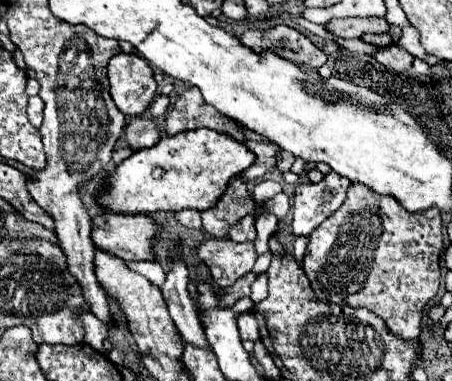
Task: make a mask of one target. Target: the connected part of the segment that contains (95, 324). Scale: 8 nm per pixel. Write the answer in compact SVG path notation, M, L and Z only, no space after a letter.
M83 313L81 321L85 325L85 343L91 345L93 349L105 355L107 352L103 347L103 339L107 337L107 327L103 321L95 319L95 315L91 313Z

